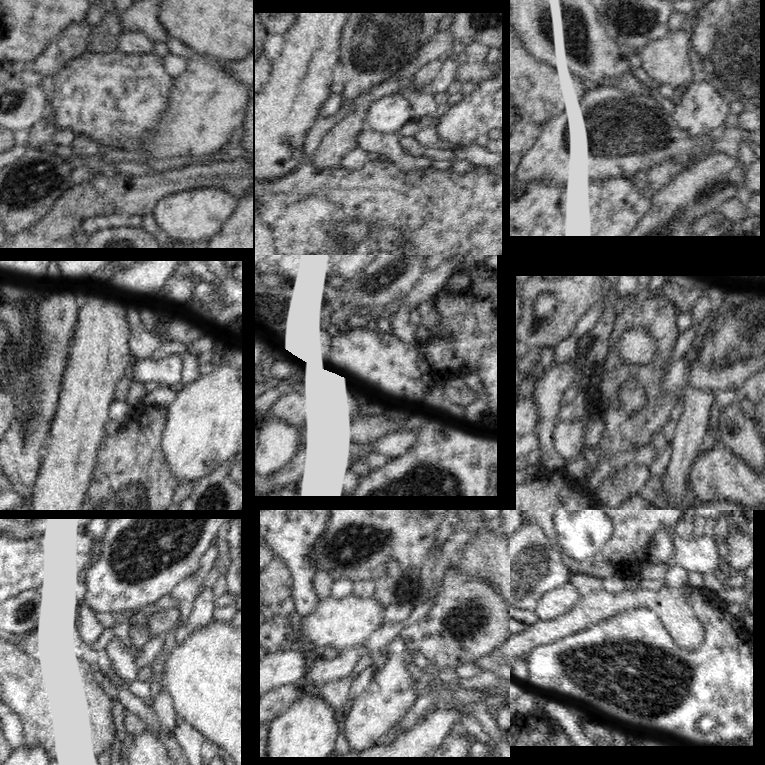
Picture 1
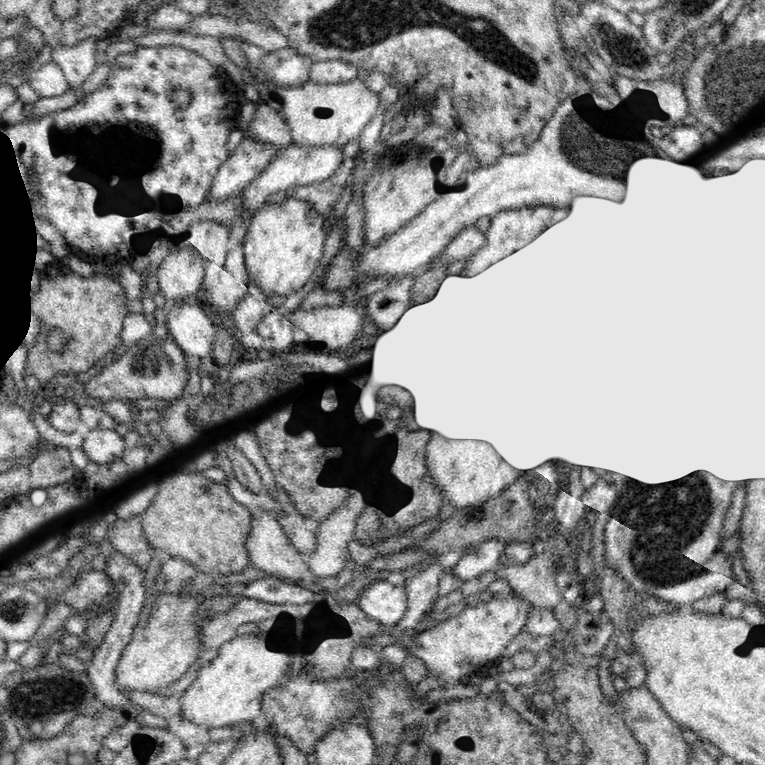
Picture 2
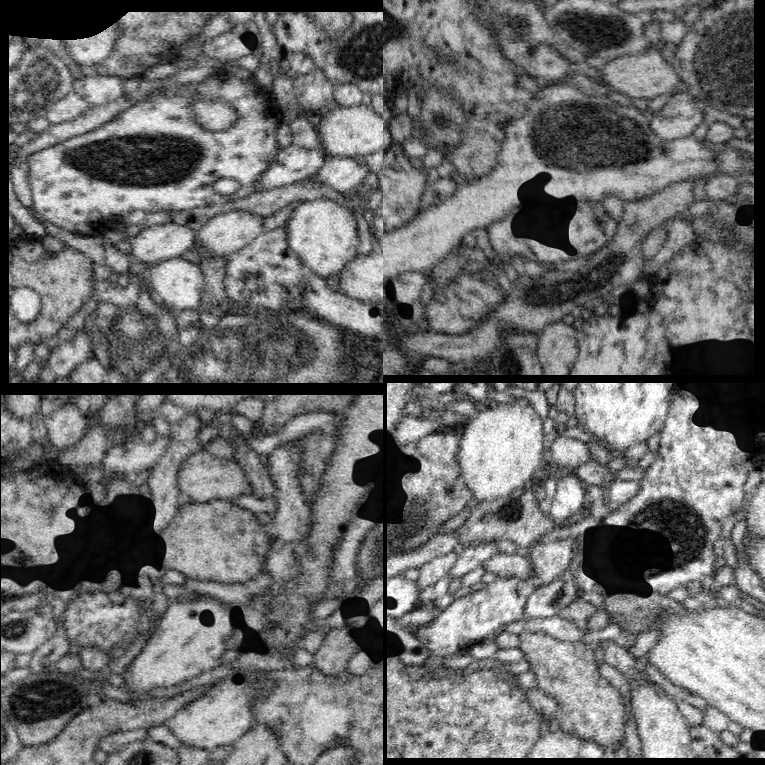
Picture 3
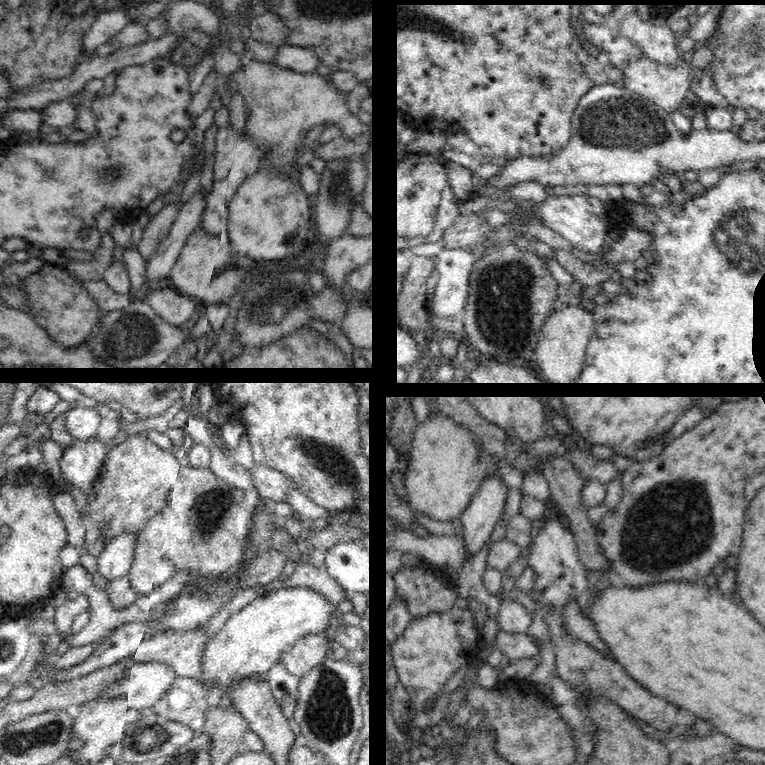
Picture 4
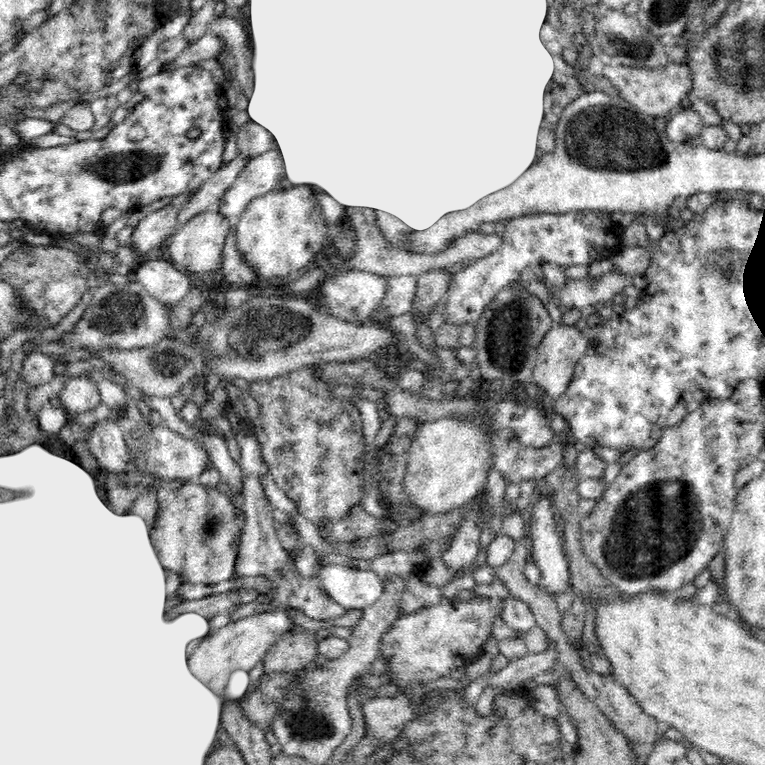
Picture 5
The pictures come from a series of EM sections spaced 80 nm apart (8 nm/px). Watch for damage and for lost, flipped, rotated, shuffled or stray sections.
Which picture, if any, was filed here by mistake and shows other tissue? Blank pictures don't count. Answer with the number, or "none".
none

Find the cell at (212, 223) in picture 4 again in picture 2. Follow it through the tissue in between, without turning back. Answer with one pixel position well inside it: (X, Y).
(290, 167)

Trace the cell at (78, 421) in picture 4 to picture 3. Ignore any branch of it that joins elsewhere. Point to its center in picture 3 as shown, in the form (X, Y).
(68, 426)

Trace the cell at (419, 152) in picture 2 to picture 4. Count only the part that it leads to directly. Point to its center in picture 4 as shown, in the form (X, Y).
(419, 182)

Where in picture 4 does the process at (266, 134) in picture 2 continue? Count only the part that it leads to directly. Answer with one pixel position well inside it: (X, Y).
(229, 148)

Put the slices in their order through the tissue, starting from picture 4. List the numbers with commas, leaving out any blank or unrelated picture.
4, 5, 2, 3, 1

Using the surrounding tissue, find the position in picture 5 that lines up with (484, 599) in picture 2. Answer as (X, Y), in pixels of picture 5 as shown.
(465, 592)

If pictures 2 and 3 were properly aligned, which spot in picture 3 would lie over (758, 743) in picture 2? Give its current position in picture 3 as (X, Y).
(752, 706)

